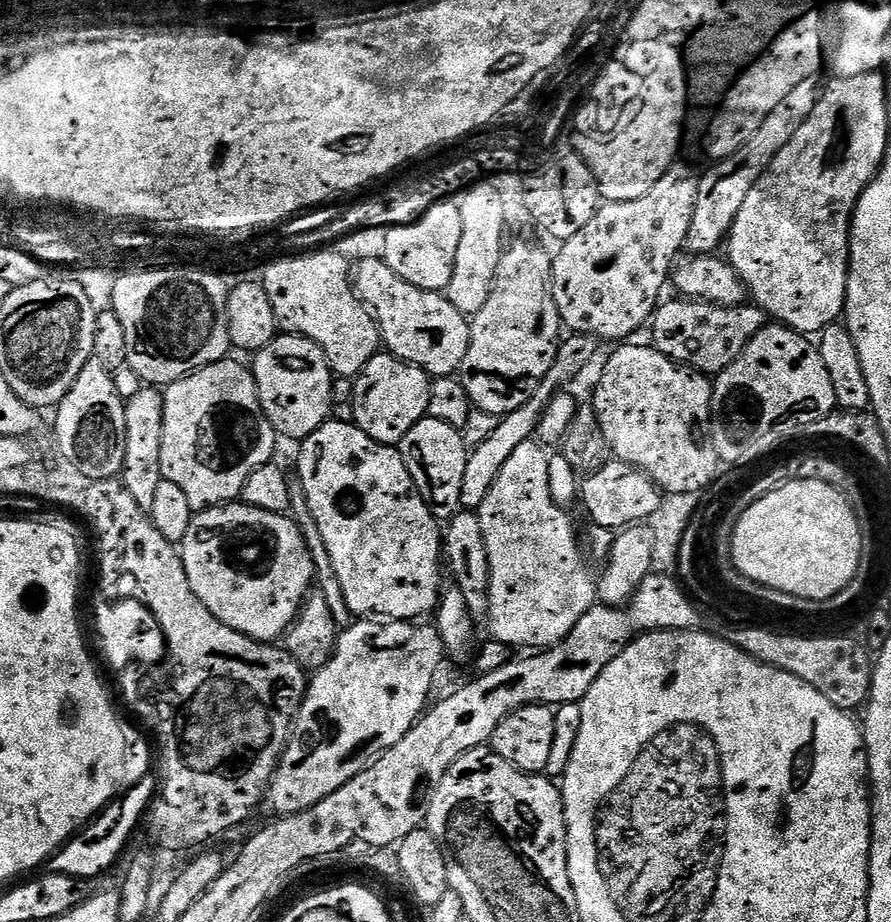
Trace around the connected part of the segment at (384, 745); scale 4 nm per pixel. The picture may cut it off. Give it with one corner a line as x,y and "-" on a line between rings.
356,622
345,627
339,633
336,648
332,651
332,657
324,664
323,668
313,675
316,676
313,680
311,677
310,687
304,697
304,705
301,706
300,713
296,715
292,726
292,735
288,737
287,749
280,758
280,765
277,766
276,773
272,776
272,783
266,793
267,807
272,807
276,814
280,816
290,816
294,812
304,812
310,806
314,806
330,794
334,794
334,790
346,786
346,782
350,782
358,774
362,774
365,768
381,756
383,752
398,746
398,742
402,742
402,738
406,738
408,731
415,726
416,721
424,715
429,707
430,699
428,700
428,695
431,694
432,687
436,684
436,675
440,672
440,663
446,660
444,644
440,640
435,627
416,627
420,626
413,626
408,622

